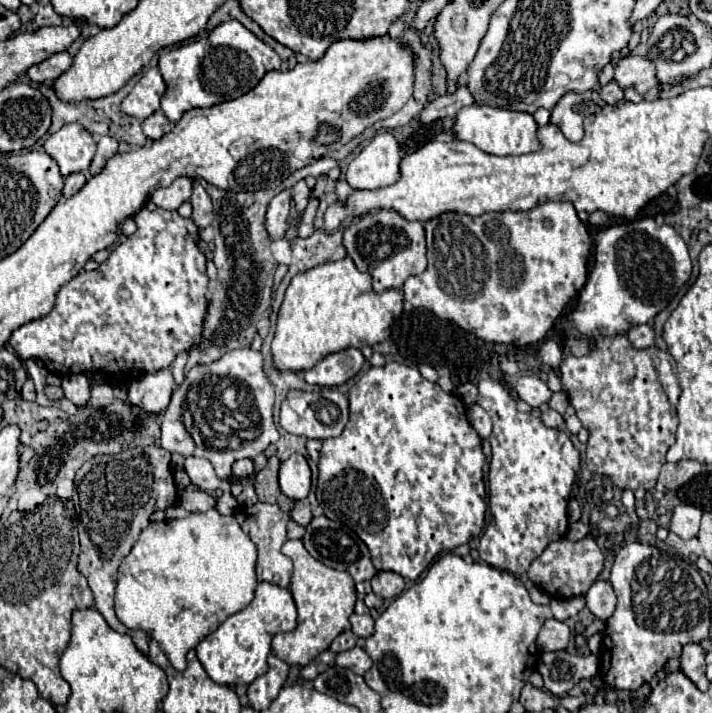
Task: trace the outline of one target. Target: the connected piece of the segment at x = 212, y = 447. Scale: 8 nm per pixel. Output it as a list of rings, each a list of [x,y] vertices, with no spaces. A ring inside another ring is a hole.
[[[234,349],[234,351],[230,351],[230,353],[226,353],[224,357],[220,357],[218,361],[214,361],[214,363],[210,363],[210,365],[196,365],[196,367],[192,367],[192,369],[190,369],[188,373],[186,373],[186,377],[184,377],[184,381],[182,381],[182,385],[178,385],[178,387],[174,389],[174,393],[172,393],[172,401],[170,401],[170,405],[168,405],[168,409],[164,411],[164,415],[162,415],[162,447],[164,447],[164,449],[168,449],[170,453],[180,453],[180,455],[184,455],[184,457],[188,457],[188,455],[194,455],[194,457],[204,457],[204,459],[208,459],[208,461],[212,463],[212,467],[216,469],[216,475],[218,475],[220,479],[224,479],[224,481],[230,481],[230,479],[232,479],[232,463],[234,463],[234,461],[238,461],[238,459],[244,459],[244,457],[256,457],[256,455],[260,455],[260,453],[264,453],[264,451],[266,451],[266,447],[268,447],[270,443],[276,443],[276,441],[278,441],[278,431],[276,431],[276,425],[274,425],[274,419],[272,419],[272,409],[274,409],[274,389],[272,389],[272,385],[270,385],[270,381],[268,381],[268,377],[266,377],[266,373],[264,373],[264,369],[262,369],[262,353],[260,353],[260,351],[252,351],[252,349]],[[226,389],[236,389],[236,403],[238,403],[238,409],[230,409],[228,405],[224,405],[224,401],[222,401],[222,395],[224,395],[224,391],[226,391]],[[216,401],[222,401],[222,413],[224,413],[224,417],[222,417],[222,419],[214,419],[214,403],[216,403]],[[194,409],[202,409],[202,413],[204,413],[204,419],[208,421],[208,425],[210,425],[210,427],[212,427],[212,431],[216,433],[214,437],[204,437],[204,435],[200,433],[200,429],[196,427],[196,423],[194,423],[194,419],[192,419],[192,415],[194,415]]]

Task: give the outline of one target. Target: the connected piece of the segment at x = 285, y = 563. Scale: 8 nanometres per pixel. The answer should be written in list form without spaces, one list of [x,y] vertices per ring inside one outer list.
[[[256,503],[254,507],[240,509],[236,513],[236,519],[242,527],[244,533],[250,535],[250,539],[258,545],[258,581],[268,581],[278,587],[288,587],[290,577],[292,577],[292,559],[282,555],[280,547],[286,541],[286,525],[290,521],[290,515],[280,511],[278,505],[268,505],[268,503]]]

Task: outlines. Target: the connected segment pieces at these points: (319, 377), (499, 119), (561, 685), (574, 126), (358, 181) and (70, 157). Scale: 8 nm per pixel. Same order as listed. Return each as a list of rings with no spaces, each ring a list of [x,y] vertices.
[[[344,349],[324,357],[316,367],[306,371],[306,383],[320,387],[336,387],[352,379],[364,365],[364,355],[358,349]]]
[[[470,105],[458,111],[454,121],[454,131],[460,141],[474,143],[478,149],[492,155],[522,155],[540,149],[540,141],[536,137],[538,125],[530,113],[496,109],[486,105]]]
[[[566,651],[542,653],[538,661],[538,673],[544,679],[544,689],[552,695],[566,695],[580,679],[598,675],[596,655],[570,655]]]
[[[566,93],[552,109],[550,123],[554,123],[568,141],[580,141],[584,135],[582,121],[592,115],[596,105],[590,93]]]
[[[380,131],[348,165],[346,181],[352,189],[382,189],[400,179],[400,147],[392,133]]]
[[[68,123],[44,141],[44,151],[58,163],[60,175],[68,177],[90,167],[96,143],[82,125]]]

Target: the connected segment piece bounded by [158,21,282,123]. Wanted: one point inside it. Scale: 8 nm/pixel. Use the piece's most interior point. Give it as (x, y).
(230, 61)

